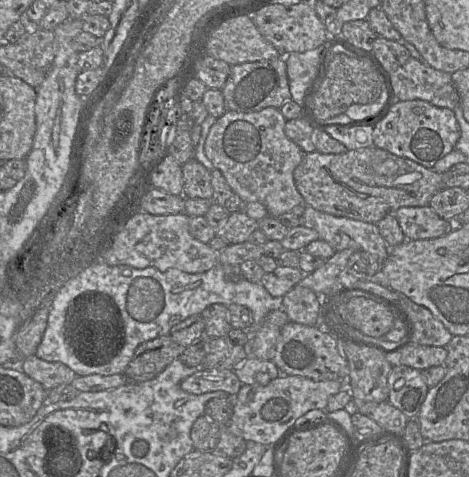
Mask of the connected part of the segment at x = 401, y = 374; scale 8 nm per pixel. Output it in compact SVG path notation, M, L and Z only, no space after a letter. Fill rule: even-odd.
M396 365L388 376L388 402L408 419L417 418L429 389L421 371L405 365Z

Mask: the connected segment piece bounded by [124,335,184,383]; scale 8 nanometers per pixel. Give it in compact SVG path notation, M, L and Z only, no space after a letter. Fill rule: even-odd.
M170 335L140 344L124 371L127 382L142 383L155 378L174 359L180 357L183 349Z

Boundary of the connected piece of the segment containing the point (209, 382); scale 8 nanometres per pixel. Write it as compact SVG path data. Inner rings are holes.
M199 369L180 383L183 391L194 395L224 391L236 396L242 385L234 370L227 369Z

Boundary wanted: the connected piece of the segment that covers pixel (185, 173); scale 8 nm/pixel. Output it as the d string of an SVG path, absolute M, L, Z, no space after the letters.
M195 158L182 165L183 196L212 199L211 172Z

